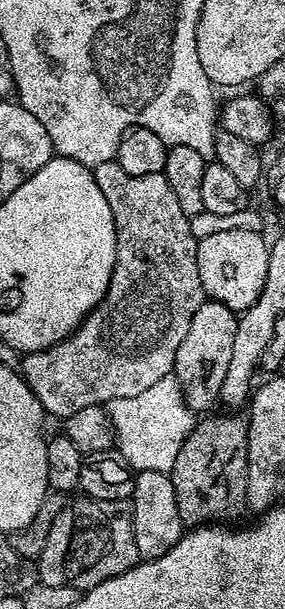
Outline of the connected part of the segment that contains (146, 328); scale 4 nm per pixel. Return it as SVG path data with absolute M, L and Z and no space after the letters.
M114 160L98 163L92 174L102 195L106 195L106 203L110 203L110 215L114 215L116 262L106 295L65 341L37 353L23 354L24 382L34 391L49 418L63 419L74 415L74 411L82 411L82 407L107 406L114 399L138 395L154 387L158 379L169 376L178 347L182 347L182 339L190 331L190 319L206 300L198 275L196 236L190 231L189 217L176 207L174 191L170 191L163 173L126 175Z

